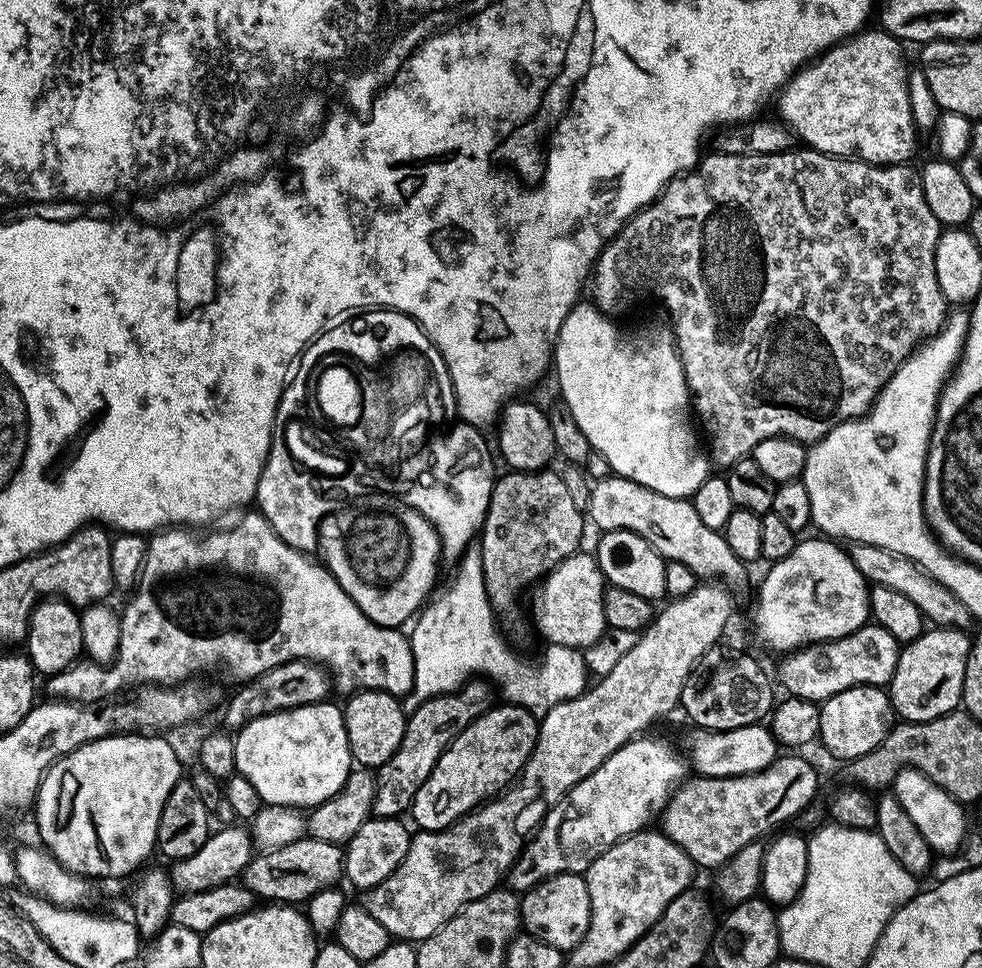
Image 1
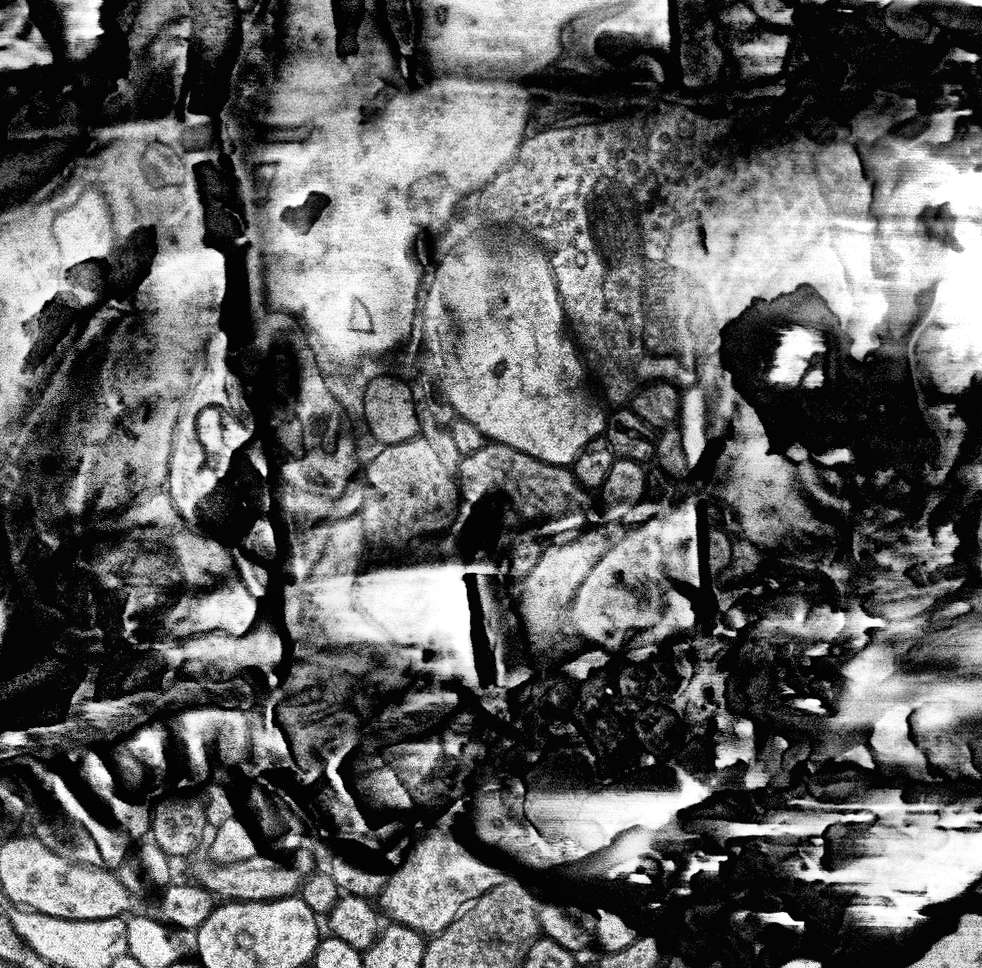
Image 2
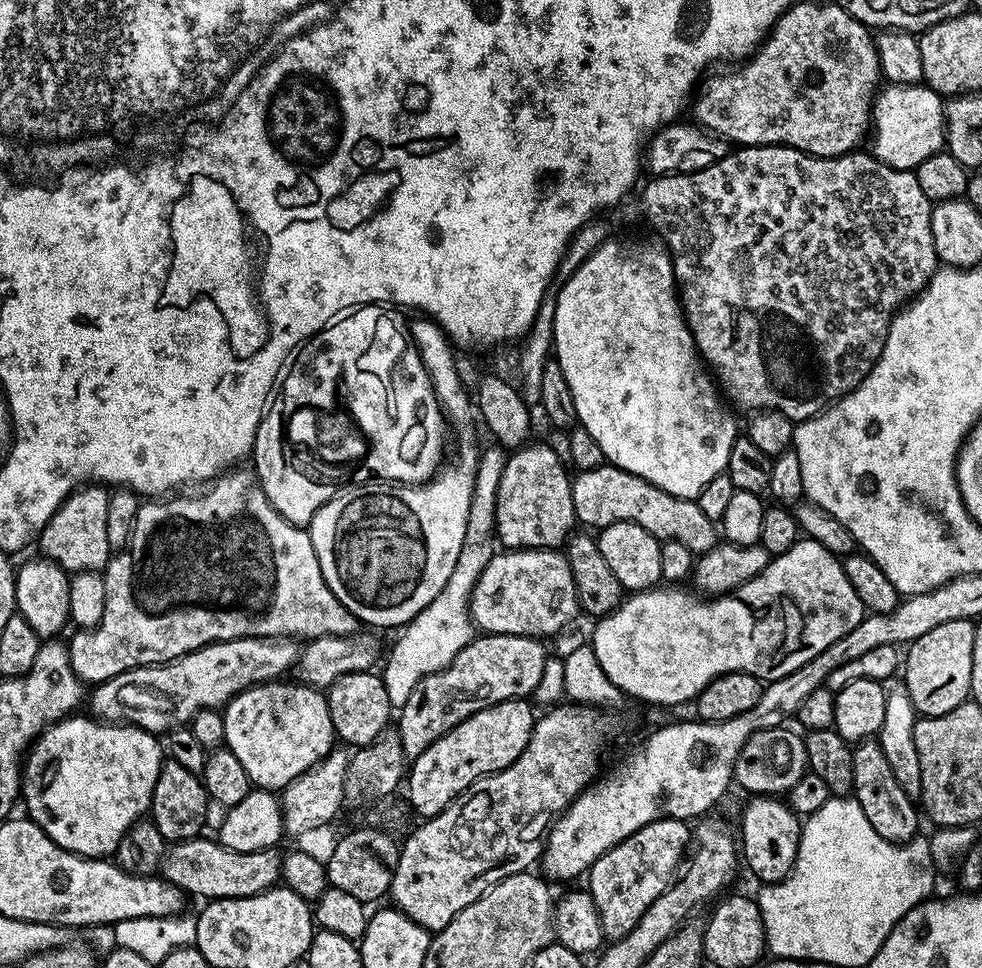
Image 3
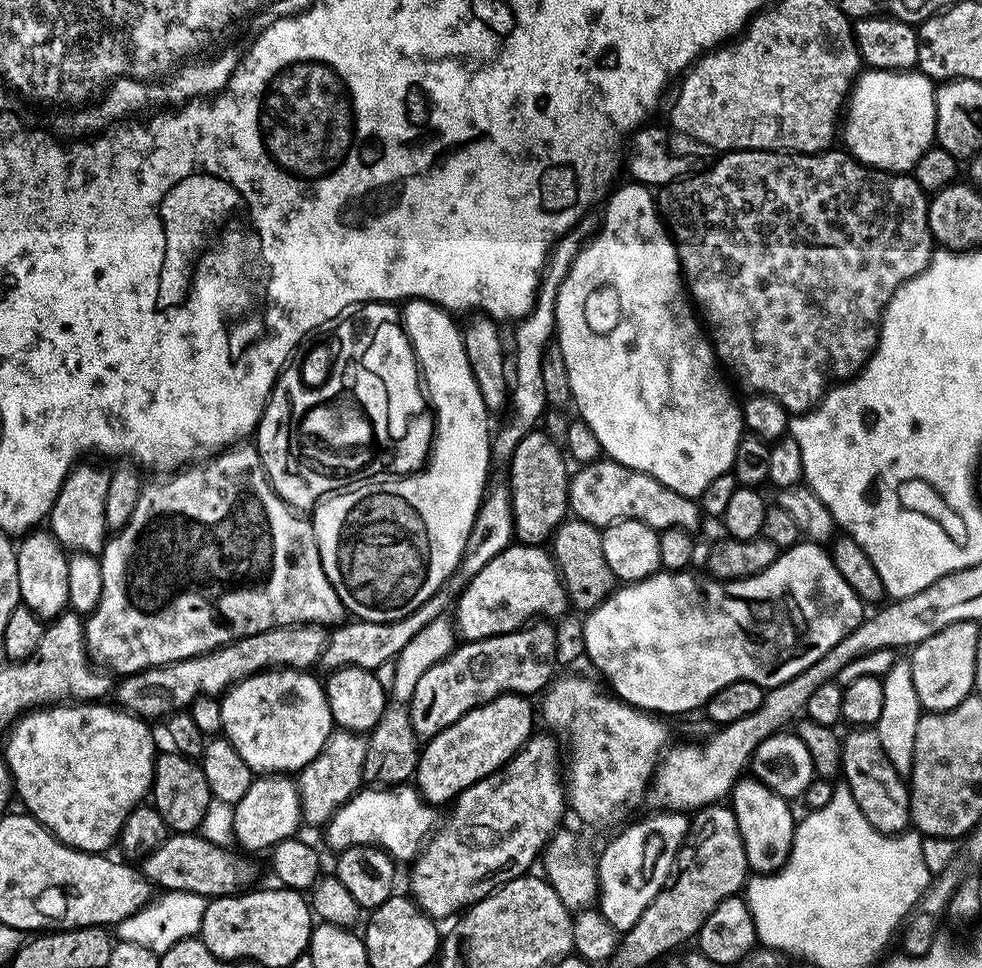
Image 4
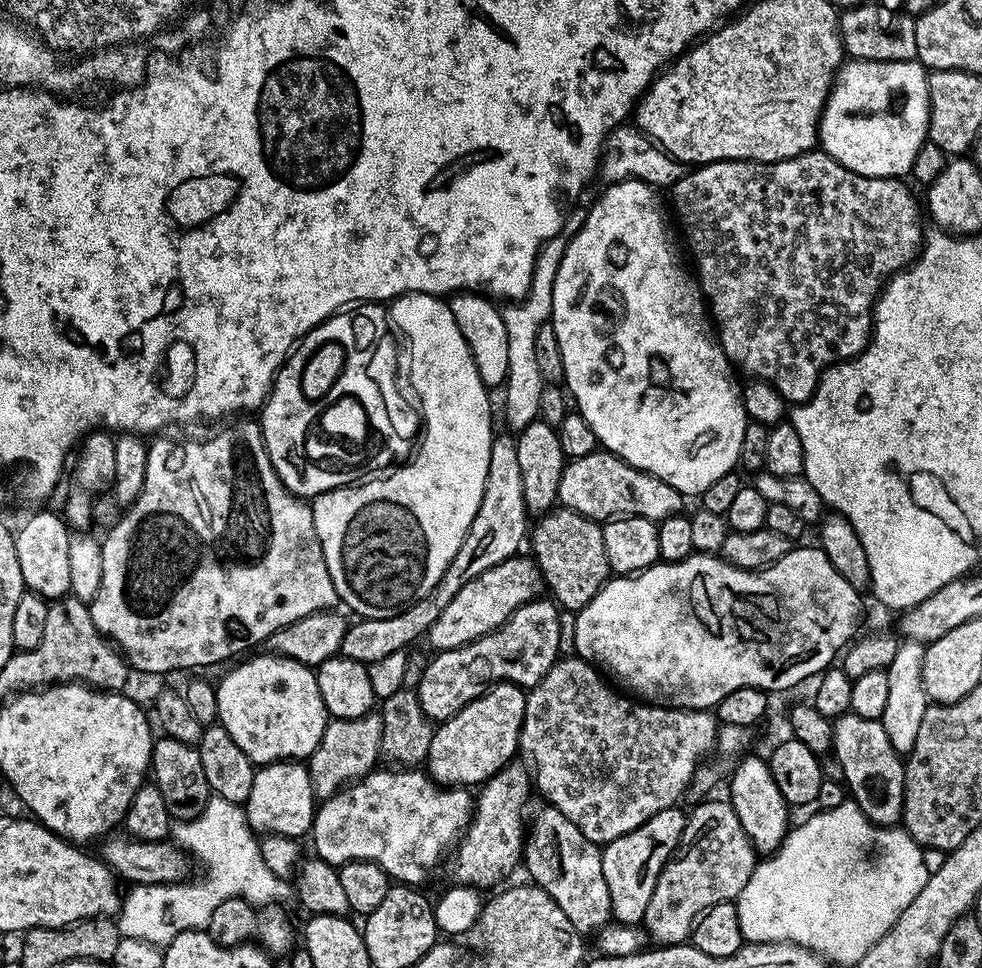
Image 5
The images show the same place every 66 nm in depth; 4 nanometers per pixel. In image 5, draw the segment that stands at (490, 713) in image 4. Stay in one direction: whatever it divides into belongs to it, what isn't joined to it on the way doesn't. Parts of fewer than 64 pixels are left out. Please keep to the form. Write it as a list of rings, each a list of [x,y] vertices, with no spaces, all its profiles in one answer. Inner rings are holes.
[[[519,684],[492,685],[484,695],[433,731],[426,761],[428,775],[441,786],[483,785],[517,755],[525,710],[526,692]]]

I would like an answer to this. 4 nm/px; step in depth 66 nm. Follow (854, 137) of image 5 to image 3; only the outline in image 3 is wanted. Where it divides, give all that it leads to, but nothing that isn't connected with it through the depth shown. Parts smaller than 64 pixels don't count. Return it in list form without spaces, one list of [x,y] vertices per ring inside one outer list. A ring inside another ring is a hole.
[[[923,83],[918,84],[888,84],[887,87],[875,97],[872,105],[872,124],[874,125],[874,136],[876,132],[876,141],[873,142],[871,151],[874,153],[877,160],[880,160],[884,164],[888,164],[892,168],[906,168],[914,170],[923,162],[926,158],[930,158],[934,154],[938,154],[942,151],[946,144],[946,108],[942,103],[942,97],[940,93],[935,92],[933,88],[925,86]]]

